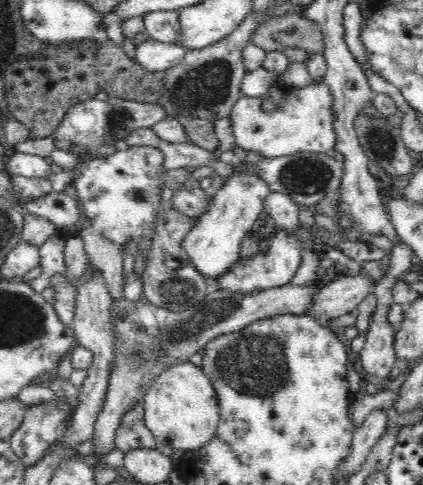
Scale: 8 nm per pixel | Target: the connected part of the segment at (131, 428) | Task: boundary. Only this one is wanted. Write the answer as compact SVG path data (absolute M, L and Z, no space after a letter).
M143 402L136 403L134 409L124 413L115 435L115 444L120 451L128 453L133 449L156 447L156 438L146 427L144 413Z

